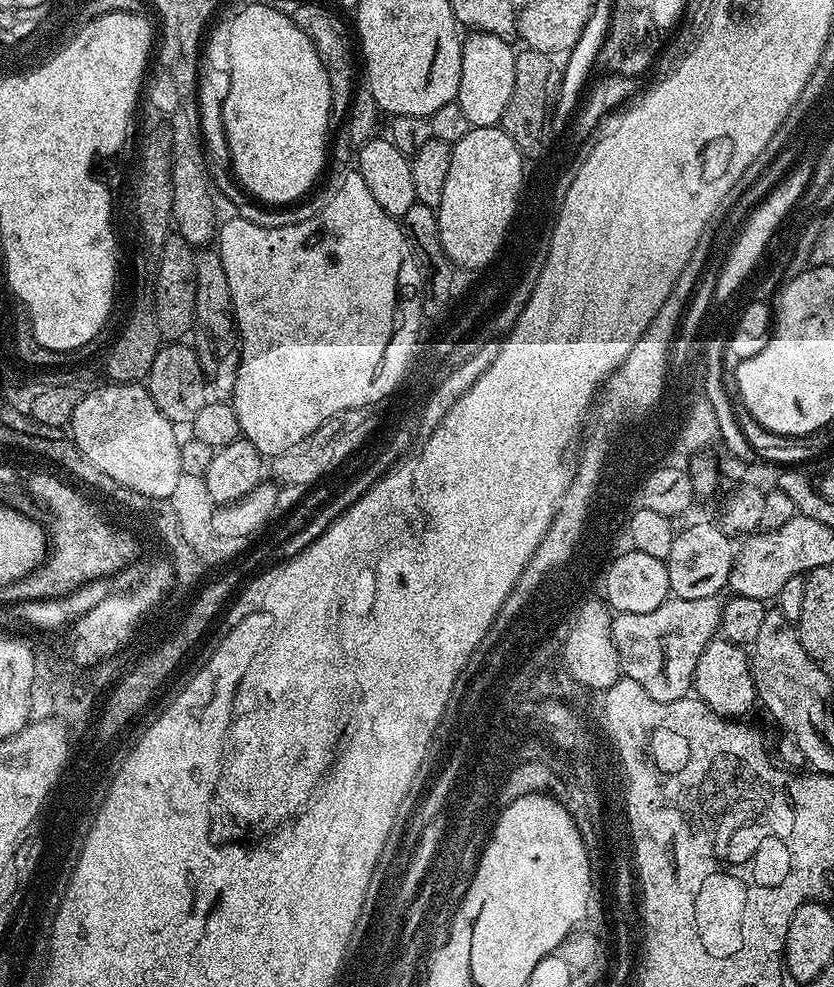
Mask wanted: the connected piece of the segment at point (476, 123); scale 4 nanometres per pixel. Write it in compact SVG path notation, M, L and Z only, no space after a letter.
M473 31L462 44L462 78L455 103L462 106L466 118L474 128L491 128L499 125L514 90L514 62L516 52L507 40L485 32Z

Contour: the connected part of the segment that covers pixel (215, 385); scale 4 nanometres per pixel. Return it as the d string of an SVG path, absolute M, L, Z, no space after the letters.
M204 246L195 251L195 322L192 331L192 347L202 366L206 400L230 402L237 380L240 362L239 333L236 331L233 302L226 270L217 249Z

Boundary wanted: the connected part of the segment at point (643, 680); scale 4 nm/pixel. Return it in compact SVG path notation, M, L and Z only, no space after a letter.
M669 598L662 602L662 606L658 606L658 610L650 610L646 614L626 614L625 612L615 613L612 617L612 637L614 638L614 646L620 655L620 667L623 675L630 677L634 682L638 682L638 686L642 686L642 690L646 690L646 694L650 694L650 698L654 698L663 704L669 704L675 700L683 700L693 691L694 681L696 678L696 667L698 660L702 658L702 652L706 650L710 641L717 639L720 632L720 608L715 599L711 600L677 600Z

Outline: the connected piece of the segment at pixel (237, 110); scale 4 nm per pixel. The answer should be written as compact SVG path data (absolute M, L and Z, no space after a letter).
M248 4L228 28L226 68L230 90L221 116L235 183L264 206L292 206L303 201L315 186L328 152L330 78L326 78L318 50L287 11L279 12L268 4Z

